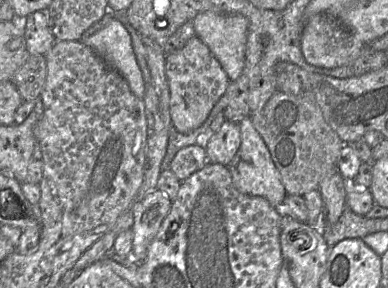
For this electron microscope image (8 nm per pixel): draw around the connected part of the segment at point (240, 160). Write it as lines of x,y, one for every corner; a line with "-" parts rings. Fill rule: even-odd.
244,118
239,122
241,133
240,147
229,163
234,186
243,194
265,198
272,207
276,208
282,215
282,204
286,198
286,190
279,171
277,170
269,149
256,131
251,118

